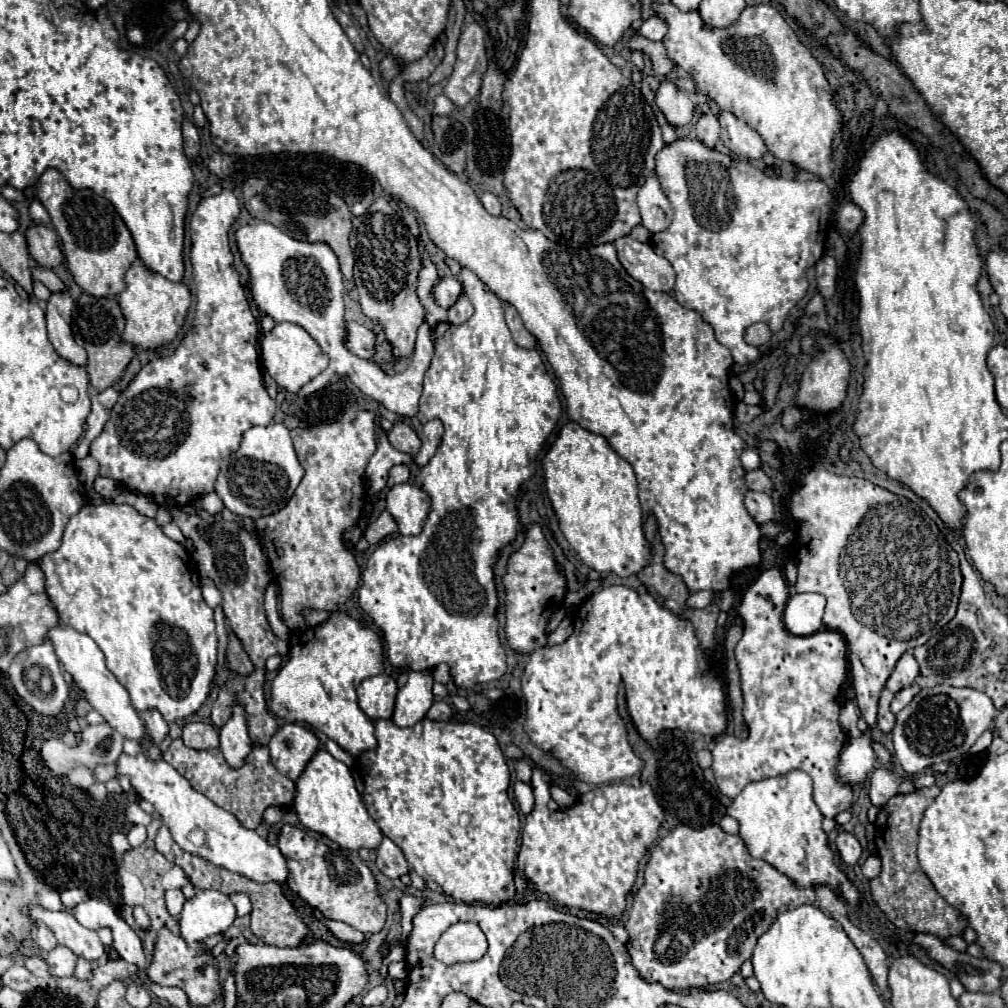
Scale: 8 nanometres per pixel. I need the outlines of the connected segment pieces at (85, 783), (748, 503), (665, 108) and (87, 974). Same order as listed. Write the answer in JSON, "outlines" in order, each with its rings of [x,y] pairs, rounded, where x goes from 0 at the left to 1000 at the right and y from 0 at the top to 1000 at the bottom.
{"outlines":[[[[76,759],[66,767],[66,773],[78,781],[78,783],[88,783],[94,777],[94,769],[90,763],[86,763],[84,759]]],[[[743,487],[739,493],[739,503],[743,507],[743,511],[749,515],[751,521],[763,519],[767,517],[769,505],[767,505],[767,495],[761,489],[753,489],[753,487]]],[[[658,78],[652,92],[650,92],[650,102],[652,106],[656,108],[656,112],[662,116],[662,120],[670,126],[676,126],[676,124],[682,124],[688,116],[688,100],[686,96],[672,88],[668,80],[664,78]]],[[[78,949],[78,953],[76,953],[76,963],[74,963],[74,969],[76,969],[78,973],[88,973],[88,971],[90,971],[90,963],[92,963],[90,955],[88,955],[86,951]]]]}

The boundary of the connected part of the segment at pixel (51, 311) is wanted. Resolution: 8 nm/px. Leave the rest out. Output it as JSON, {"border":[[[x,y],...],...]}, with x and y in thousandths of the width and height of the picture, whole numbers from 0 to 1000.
{"border":[[[66,289],[51,293],[51,297],[47,299],[49,338],[53,340],[59,354],[63,354],[66,360],[84,364],[86,350],[72,338],[70,332],[70,309],[72,309],[72,297]]]}

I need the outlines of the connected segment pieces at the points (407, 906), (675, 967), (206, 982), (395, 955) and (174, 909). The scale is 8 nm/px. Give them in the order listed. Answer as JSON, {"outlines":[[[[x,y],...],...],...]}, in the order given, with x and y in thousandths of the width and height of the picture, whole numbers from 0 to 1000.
{"outlines":[[[[406,886],[398,890],[398,896],[396,896],[396,904],[398,904],[398,908],[400,908],[400,914],[398,914],[398,918],[400,918],[398,934],[404,934],[404,932],[406,932],[406,926],[408,926],[408,922],[410,922],[408,912],[414,908],[414,904],[418,904],[418,900],[420,900],[420,894],[418,894],[416,890],[406,888]]],[[[674,818],[656,832],[644,850],[640,878],[632,884],[620,918],[624,924],[622,941],[636,969],[642,973],[654,973],[658,979],[678,983],[686,979],[699,979],[703,975],[717,975],[733,963],[737,953],[745,951],[751,932],[765,920],[767,912],[775,904],[807,894],[809,880],[793,882],[767,858],[745,850],[733,828],[723,828],[713,818],[699,822]]],[[[162,920],[156,928],[152,951],[150,957],[144,959],[144,965],[156,977],[172,977],[182,981],[191,999],[205,999],[213,991],[221,989],[221,977],[217,975],[217,955],[209,943],[201,936],[188,938],[182,930],[172,928],[166,920]]],[[[395,938],[391,940],[384,949],[380,952],[380,961],[378,961],[378,967],[384,969],[385,967],[385,958],[389,954],[396,954],[402,952],[402,939]]],[[[166,882],[164,884],[164,896],[166,896],[166,902],[172,910],[178,910],[180,908],[180,902],[182,902],[182,896],[184,896],[184,888],[180,882]]]]}

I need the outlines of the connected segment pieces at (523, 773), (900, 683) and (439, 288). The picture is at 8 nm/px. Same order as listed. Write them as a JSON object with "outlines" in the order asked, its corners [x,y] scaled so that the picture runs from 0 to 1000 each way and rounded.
{"outlines":[[[[509,755],[509,763],[511,763],[511,769],[515,775],[521,775],[521,777],[527,777],[527,759],[523,755]]],[[[904,646],[896,648],[896,652],[890,656],[890,662],[886,664],[882,676],[880,676],[880,684],[884,688],[890,688],[894,686],[896,682],[902,682],[908,678],[908,672],[912,670],[912,662],[910,662],[910,656],[906,652]]],[[[439,275],[434,283],[432,283],[432,297],[439,307],[445,307],[457,293],[459,285],[451,275]]]]}

